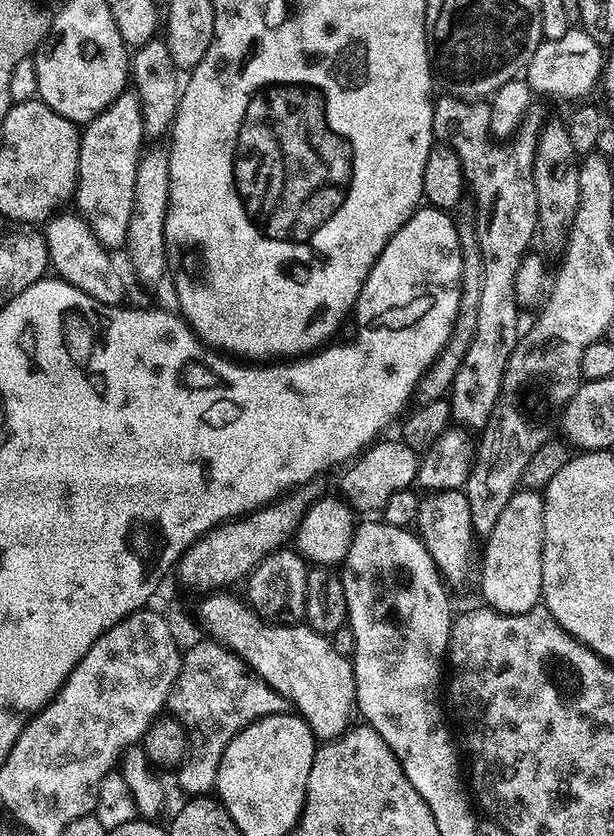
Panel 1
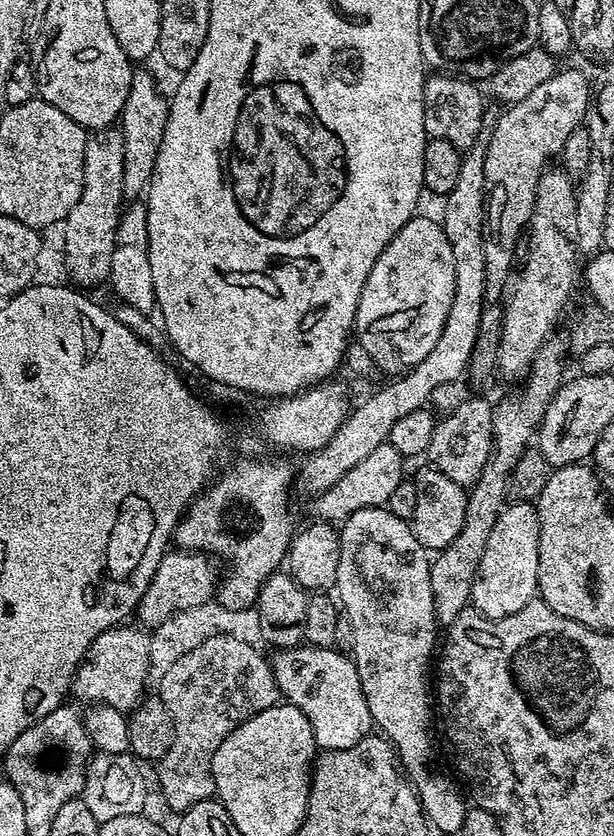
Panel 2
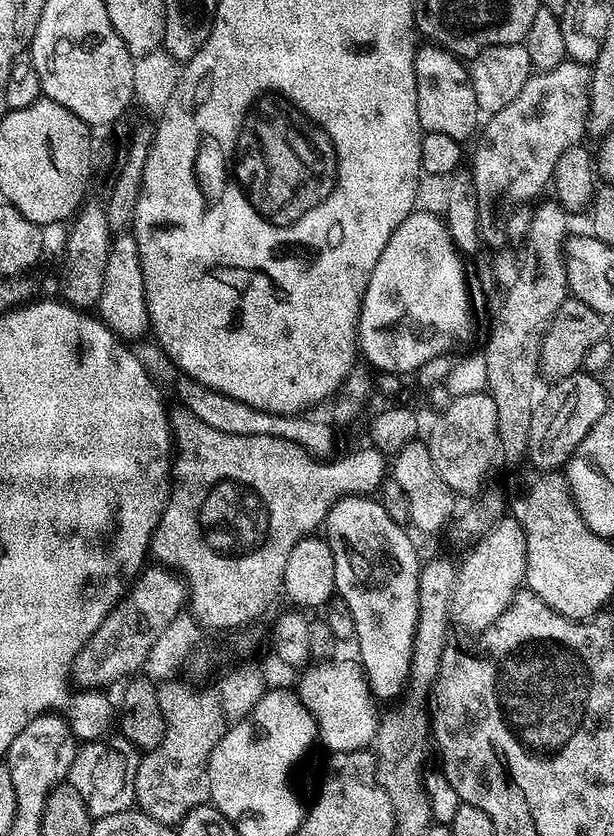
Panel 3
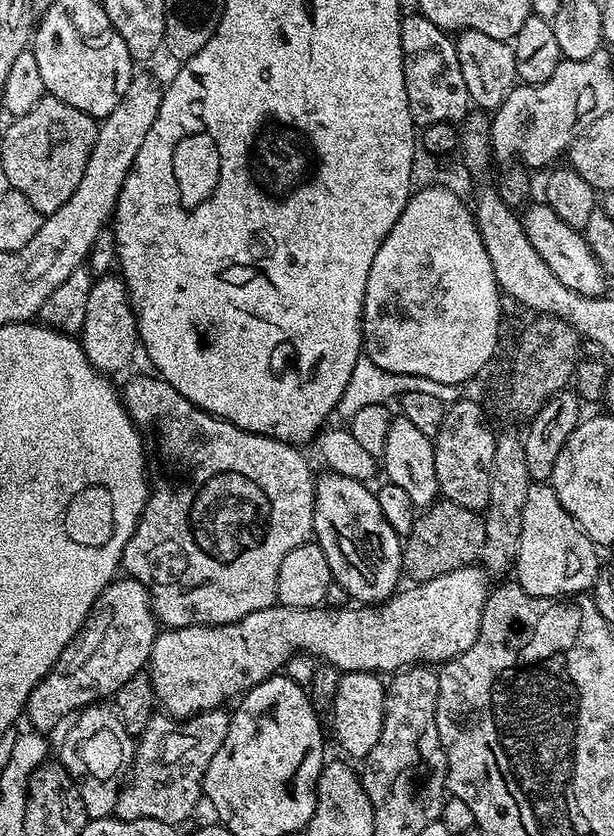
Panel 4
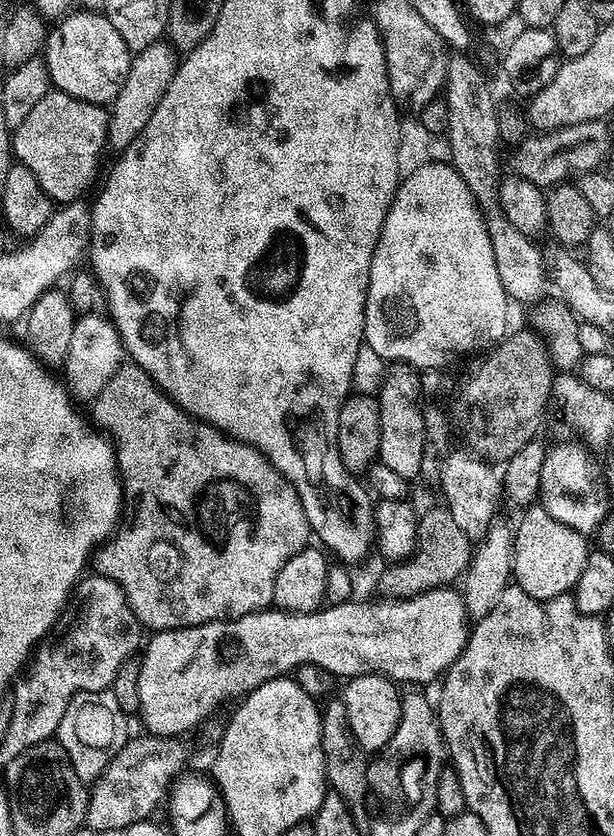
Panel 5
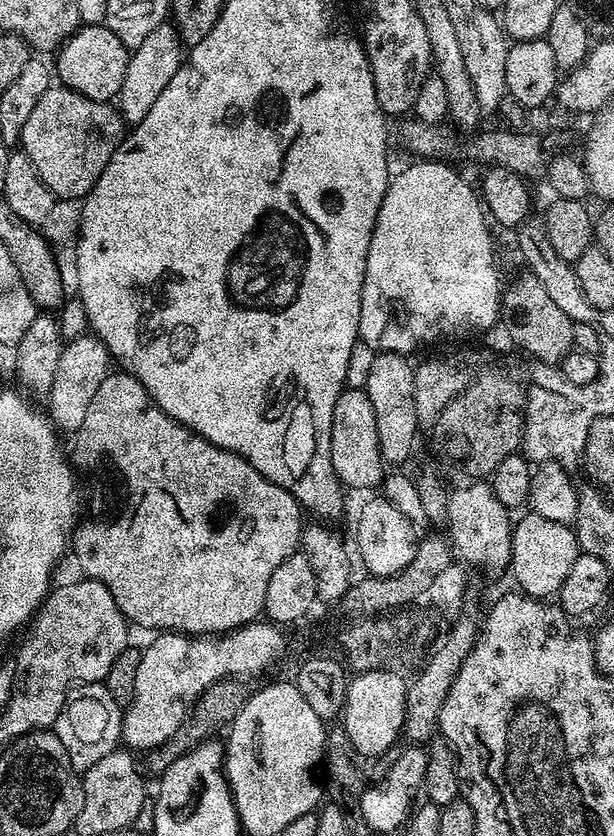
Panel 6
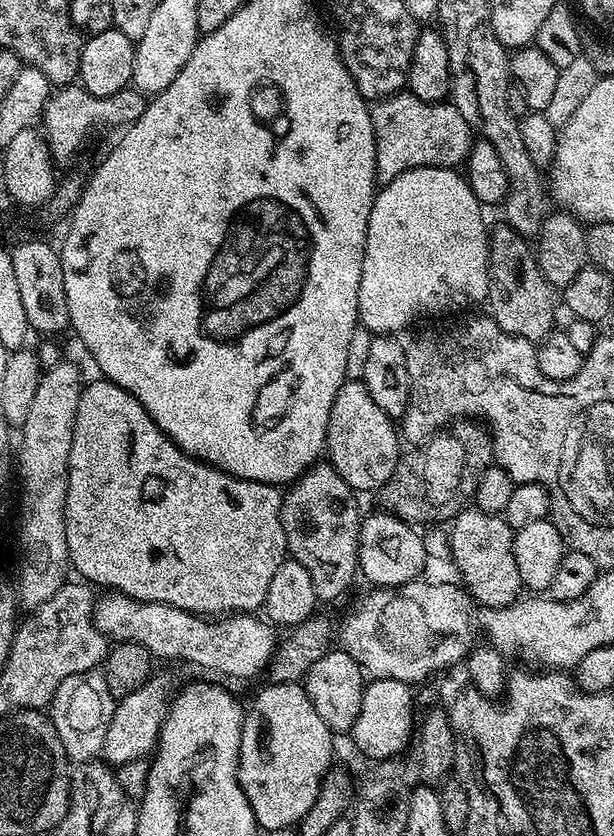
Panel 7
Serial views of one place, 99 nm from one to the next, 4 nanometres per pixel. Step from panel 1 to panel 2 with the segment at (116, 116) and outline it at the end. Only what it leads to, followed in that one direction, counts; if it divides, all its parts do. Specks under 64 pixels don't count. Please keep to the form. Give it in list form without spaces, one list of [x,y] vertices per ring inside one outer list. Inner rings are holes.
[[[115,127],[97,131],[86,146],[84,185],[78,206],[64,219],[65,262],[68,279],[77,289],[89,290],[110,280],[110,262],[116,245],[116,231],[125,203],[122,194],[122,134]]]

